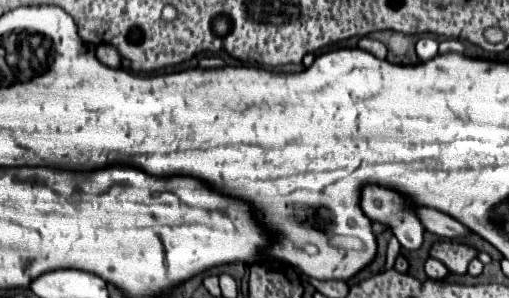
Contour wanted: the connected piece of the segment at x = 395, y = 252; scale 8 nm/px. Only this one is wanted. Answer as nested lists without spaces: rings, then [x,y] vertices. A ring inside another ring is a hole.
[[[393,236],[389,240],[387,246],[386,264],[384,265],[381,272],[385,272],[386,270],[389,270],[394,267],[395,260],[397,256],[400,254],[400,250],[401,246],[396,237]]]

